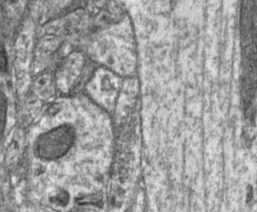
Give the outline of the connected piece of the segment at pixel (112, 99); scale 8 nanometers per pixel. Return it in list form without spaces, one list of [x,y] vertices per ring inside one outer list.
[[[96,66],[84,93],[98,106],[112,114],[122,87],[124,78],[103,66]]]

